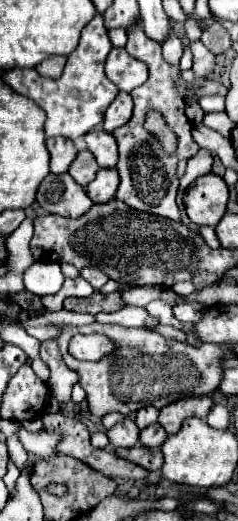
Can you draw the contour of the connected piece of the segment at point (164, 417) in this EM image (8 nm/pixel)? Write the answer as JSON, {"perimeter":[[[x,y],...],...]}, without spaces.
{"perimeter":[[[209,396],[203,398],[185,398],[173,404],[167,404],[165,408],[161,408],[159,414],[159,424],[165,428],[167,434],[175,434],[185,418],[197,416],[197,418],[205,418],[209,414],[213,406],[213,400]]]}

